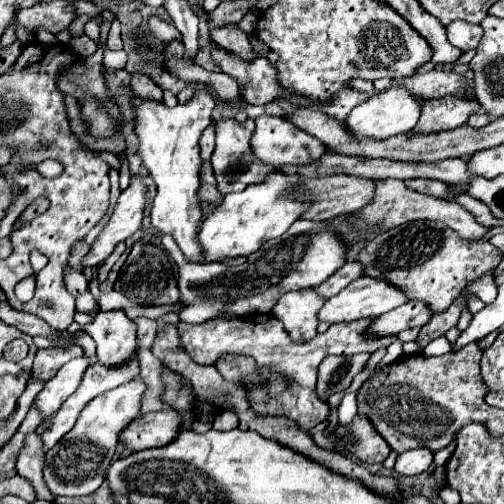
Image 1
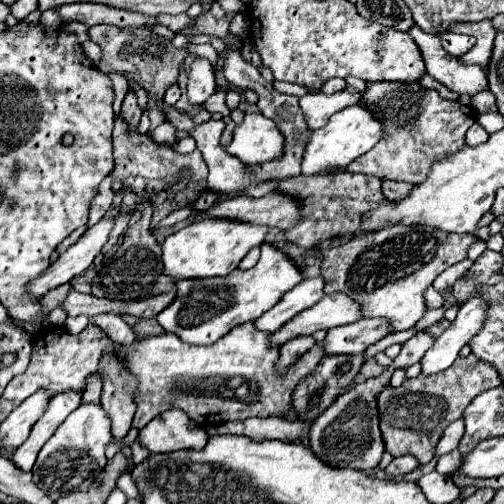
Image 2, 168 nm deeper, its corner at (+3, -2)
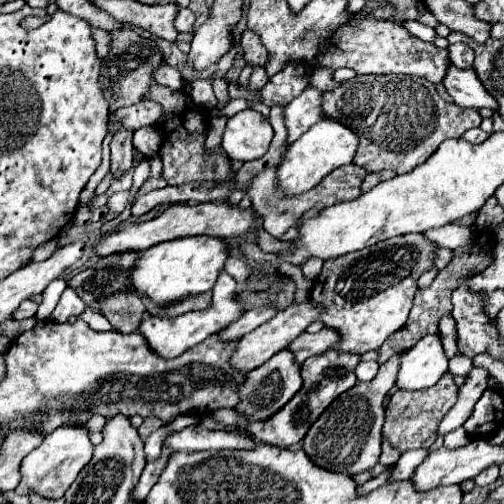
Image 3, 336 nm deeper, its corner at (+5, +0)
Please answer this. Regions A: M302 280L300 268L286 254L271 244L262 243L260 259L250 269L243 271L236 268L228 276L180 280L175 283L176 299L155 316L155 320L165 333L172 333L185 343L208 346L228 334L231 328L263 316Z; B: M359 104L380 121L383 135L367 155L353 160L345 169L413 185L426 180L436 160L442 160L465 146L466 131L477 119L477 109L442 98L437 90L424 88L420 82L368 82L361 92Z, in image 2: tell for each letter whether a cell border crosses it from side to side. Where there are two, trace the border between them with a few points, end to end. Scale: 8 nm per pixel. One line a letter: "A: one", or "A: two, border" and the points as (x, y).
A: one
B: one

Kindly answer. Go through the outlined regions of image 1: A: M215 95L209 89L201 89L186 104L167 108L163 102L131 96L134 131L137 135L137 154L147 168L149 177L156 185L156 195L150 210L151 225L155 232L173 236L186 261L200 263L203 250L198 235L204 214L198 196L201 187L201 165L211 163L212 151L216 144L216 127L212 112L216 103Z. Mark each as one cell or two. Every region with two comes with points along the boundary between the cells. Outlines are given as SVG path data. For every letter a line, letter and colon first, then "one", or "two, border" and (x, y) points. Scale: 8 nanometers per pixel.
A: two, border (212, 124), (200, 134), (198, 140), (200, 157), (203, 161)

